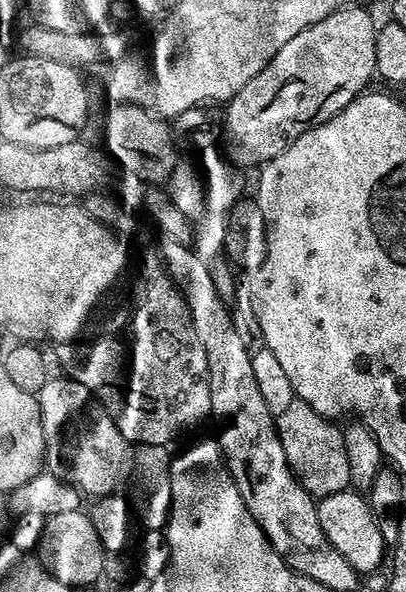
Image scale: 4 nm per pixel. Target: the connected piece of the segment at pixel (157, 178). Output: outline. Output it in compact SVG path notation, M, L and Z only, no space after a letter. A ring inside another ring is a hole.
M115 104L107 114L107 123L103 126L105 149L132 179L140 178L148 184L163 184L170 179L179 165L180 155L175 155L177 139L172 127L159 115L126 104Z

